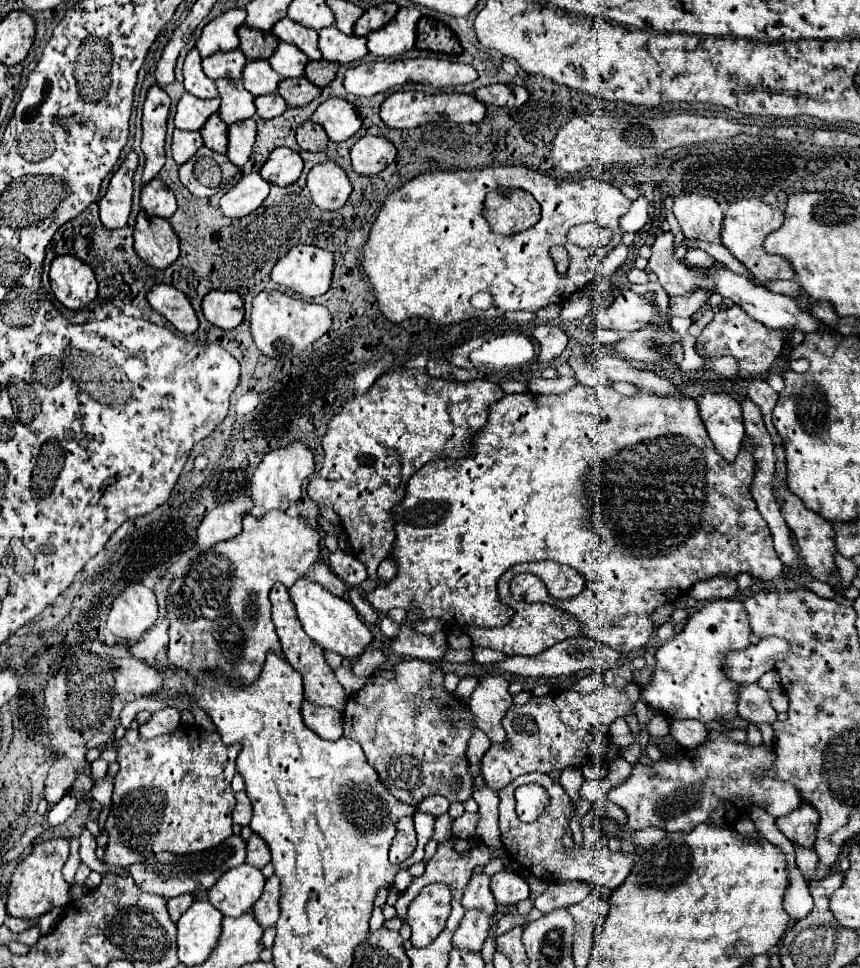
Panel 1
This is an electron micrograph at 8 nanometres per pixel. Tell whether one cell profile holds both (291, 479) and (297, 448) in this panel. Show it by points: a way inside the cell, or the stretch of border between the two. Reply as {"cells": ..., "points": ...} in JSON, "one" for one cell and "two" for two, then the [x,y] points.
{"cells":"one","points":[[290,464]]}

